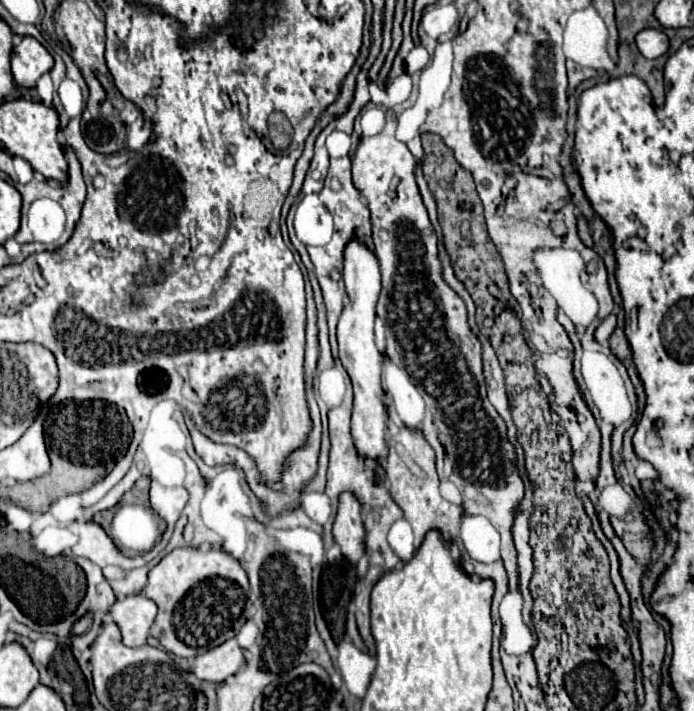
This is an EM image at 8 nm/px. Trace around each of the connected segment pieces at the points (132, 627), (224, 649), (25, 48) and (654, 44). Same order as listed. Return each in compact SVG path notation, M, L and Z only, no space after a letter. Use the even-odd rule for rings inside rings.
M126 596L118 600L112 608L110 614L114 622L122 630L122 638L126 646L144 646L146 638L150 634L150 628L156 618L156 602L142 596Z
M236 638L226 640L224 644L208 650L194 658L194 676L210 682L224 682L226 676L236 674L246 664L244 650L238 646Z
M24 36L12 52L12 74L18 86L36 86L36 80L54 66L52 56L36 38Z
M648 28L636 36L636 46L638 46L638 50L644 52L644 56L658 58L668 52L668 36L660 30Z

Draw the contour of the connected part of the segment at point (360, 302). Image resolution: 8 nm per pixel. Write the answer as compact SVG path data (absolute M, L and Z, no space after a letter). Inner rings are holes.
M356 236L344 246L344 284L348 290L350 304L344 308L338 322L338 344L340 344L340 362L346 368L352 386L354 386L354 406L352 406L352 436L358 452L368 458L382 462L388 452L386 444L386 420L384 408L380 402L382 384L380 368L382 354L374 344L374 318L376 318L376 300L380 294L380 270L374 252L360 242Z

